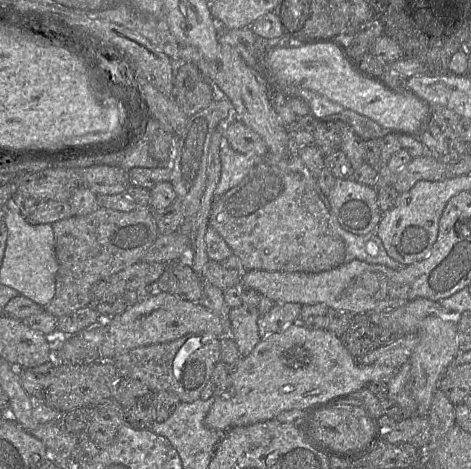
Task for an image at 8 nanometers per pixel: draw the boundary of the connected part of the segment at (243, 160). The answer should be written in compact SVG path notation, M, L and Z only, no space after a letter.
M223 137L220 146L221 175L214 191L214 198L222 196L237 186L249 173L251 168L263 161L257 155L246 155L232 150Z

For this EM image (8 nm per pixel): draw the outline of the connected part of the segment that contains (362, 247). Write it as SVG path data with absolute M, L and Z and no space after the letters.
M335 215L331 217L333 229L342 237L346 254L343 263L360 260L370 264L381 264L394 270L400 270L405 265L391 258L375 232L366 235L355 235L344 230Z

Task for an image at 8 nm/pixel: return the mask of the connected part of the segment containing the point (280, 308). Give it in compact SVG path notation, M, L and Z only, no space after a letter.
M275 303L264 315L260 315L257 321L261 338L283 330L285 327L299 322L302 309L299 303Z

